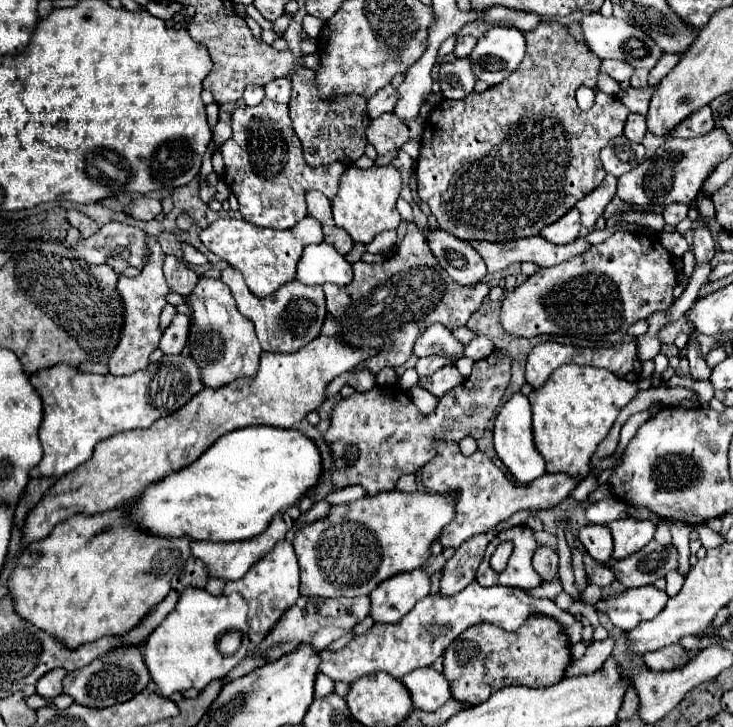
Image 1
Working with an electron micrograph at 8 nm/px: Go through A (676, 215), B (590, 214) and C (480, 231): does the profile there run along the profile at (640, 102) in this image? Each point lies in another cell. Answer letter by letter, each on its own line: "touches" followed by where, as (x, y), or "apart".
A: apart
B: apart
C: touches (623, 104)

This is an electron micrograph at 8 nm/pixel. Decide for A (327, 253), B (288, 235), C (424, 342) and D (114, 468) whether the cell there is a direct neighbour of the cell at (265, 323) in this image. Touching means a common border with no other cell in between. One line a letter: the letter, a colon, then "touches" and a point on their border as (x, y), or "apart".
A: touches (308, 283)
B: touches (253, 292)
C: apart
D: touches (293, 350)

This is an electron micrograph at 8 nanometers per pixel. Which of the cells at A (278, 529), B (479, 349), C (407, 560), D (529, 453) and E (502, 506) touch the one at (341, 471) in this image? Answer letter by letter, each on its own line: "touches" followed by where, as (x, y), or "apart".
A: apart
B: touches (486, 355)
C: touches (381, 492)
D: touches (496, 412)
E: touches (443, 441)

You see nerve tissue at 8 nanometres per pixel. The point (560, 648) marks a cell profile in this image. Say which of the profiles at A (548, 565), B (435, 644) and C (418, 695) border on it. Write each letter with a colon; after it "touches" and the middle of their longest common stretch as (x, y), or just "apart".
A: apart
B: touches (504, 629)
C: touches (448, 684)

